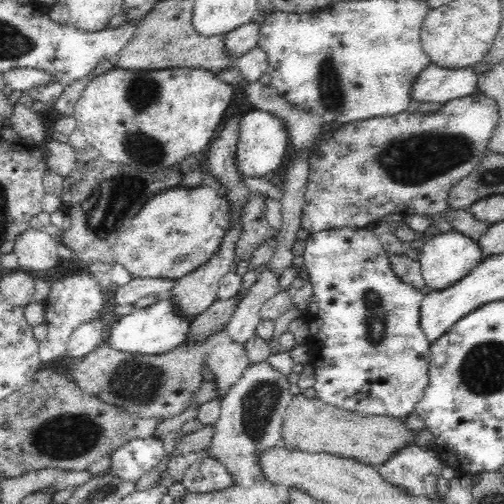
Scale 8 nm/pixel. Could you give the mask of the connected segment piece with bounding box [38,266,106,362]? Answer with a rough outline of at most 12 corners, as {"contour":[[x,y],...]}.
{"contour":[[85,266],[51,282],[39,358],[67,352],[80,324],[100,318],[106,294]]}

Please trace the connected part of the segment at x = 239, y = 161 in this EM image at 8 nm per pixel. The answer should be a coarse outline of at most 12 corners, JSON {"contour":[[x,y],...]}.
{"contour":[[251,108],[236,148],[240,175],[275,175],[286,158],[286,123]]}

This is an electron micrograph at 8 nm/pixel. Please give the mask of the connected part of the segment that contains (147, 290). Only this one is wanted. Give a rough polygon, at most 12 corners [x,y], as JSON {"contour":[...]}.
{"contour":[[133,278],[119,286],[115,304],[133,304],[146,296],[164,298],[176,279]]}

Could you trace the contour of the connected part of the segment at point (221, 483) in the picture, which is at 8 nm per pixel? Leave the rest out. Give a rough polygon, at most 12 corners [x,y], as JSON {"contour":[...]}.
{"contour":[[206,456],[186,469],[188,493],[207,493],[234,485],[222,462]]}

